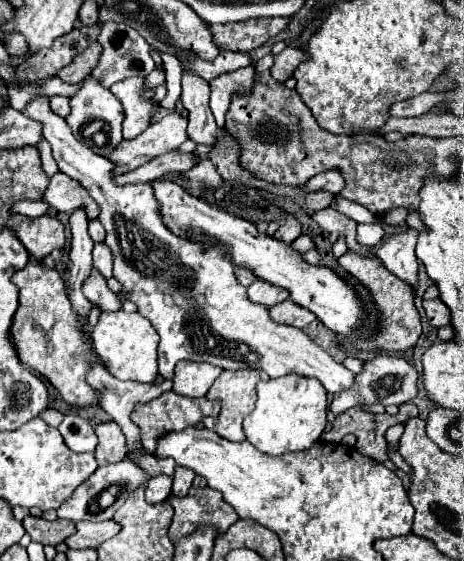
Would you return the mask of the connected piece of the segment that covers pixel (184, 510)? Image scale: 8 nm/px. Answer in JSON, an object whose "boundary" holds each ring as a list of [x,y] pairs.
{"boundary":[[[203,487],[203,489],[189,489],[185,497],[171,495],[167,503],[175,509],[171,527],[169,527],[169,539],[175,543],[193,531],[205,525],[215,525],[217,535],[223,535],[229,525],[233,525],[239,517],[235,509],[225,503],[223,495],[219,495],[215,489]]]}

